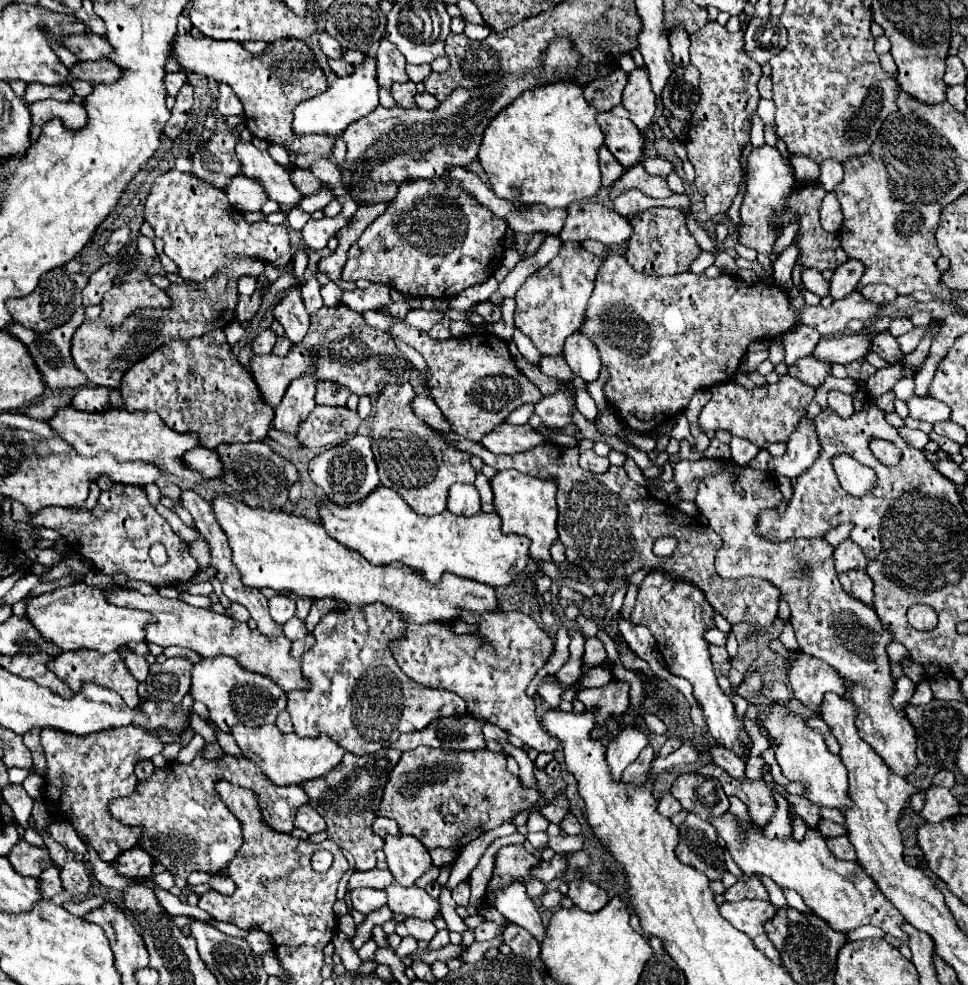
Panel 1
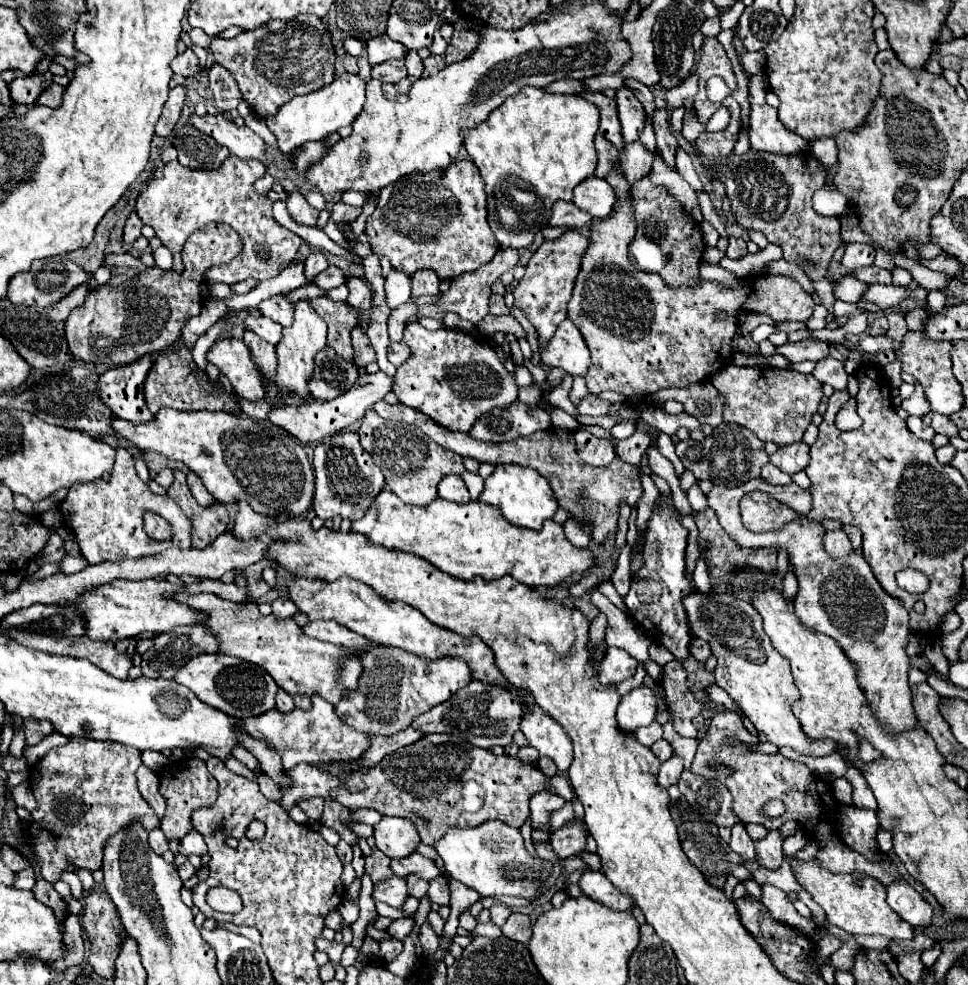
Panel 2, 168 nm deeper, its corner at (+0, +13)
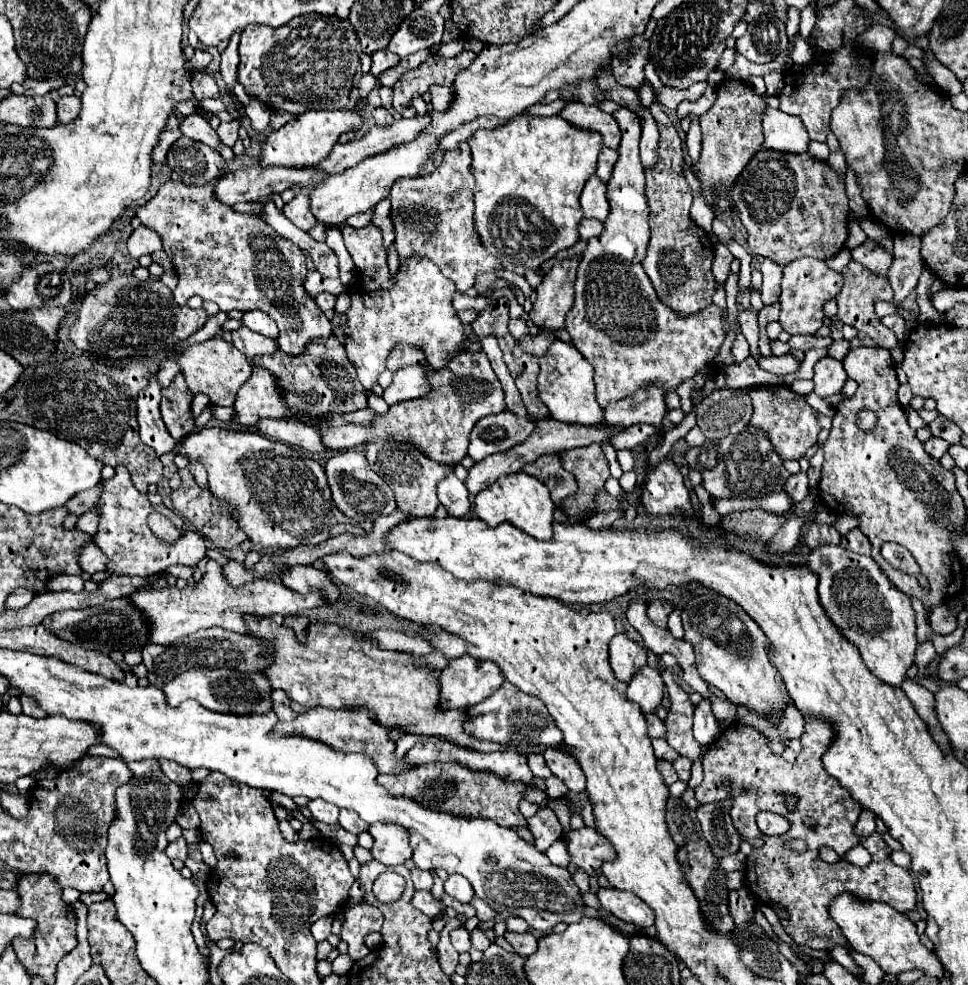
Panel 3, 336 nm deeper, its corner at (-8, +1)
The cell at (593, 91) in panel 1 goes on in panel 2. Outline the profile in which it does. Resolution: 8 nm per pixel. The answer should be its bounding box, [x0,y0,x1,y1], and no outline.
[545,80,587,94]

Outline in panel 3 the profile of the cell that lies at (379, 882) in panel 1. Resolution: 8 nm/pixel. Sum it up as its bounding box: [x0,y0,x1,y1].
[445,874,473,902]

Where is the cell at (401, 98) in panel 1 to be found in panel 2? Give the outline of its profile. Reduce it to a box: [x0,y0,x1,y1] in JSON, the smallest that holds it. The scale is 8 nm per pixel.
[371,60,407,82]

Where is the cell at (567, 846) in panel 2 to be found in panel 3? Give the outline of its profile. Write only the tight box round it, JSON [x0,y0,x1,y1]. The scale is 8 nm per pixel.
[563,826,615,876]

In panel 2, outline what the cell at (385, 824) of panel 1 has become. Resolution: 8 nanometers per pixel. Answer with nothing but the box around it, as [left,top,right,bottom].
[351,808,383,826]

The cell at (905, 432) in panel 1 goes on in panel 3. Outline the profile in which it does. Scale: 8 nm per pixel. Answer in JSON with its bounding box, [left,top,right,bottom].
[925,436,949,460]

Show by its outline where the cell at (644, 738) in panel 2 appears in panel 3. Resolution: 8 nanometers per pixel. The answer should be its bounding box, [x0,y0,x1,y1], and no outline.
[647,716,665,740]

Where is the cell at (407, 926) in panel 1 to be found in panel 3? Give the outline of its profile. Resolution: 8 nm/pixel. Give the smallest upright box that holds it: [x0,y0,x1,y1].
[451,928,471,954]

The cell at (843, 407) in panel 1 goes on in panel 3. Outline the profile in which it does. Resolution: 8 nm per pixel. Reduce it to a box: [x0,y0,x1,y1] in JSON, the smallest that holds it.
[815,358,847,398]

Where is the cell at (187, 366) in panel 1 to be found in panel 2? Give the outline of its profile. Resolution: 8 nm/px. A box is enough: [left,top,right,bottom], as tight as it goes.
[145,350,239,414]

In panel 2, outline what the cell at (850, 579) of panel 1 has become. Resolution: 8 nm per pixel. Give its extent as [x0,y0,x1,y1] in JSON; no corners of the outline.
[823,528,853,558]

